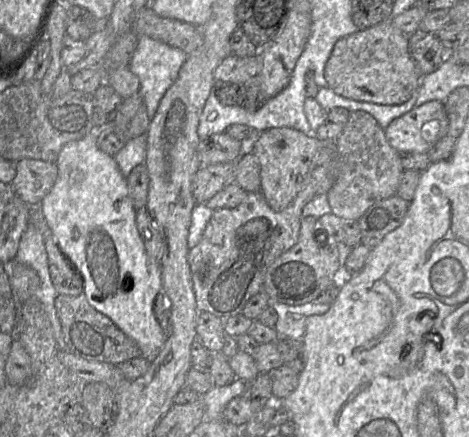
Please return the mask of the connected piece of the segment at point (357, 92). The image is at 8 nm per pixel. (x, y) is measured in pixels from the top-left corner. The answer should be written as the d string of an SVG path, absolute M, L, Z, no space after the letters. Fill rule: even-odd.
M386 21L339 39L325 65L328 87L356 101L380 105L406 103L424 76L409 52L409 36Z

